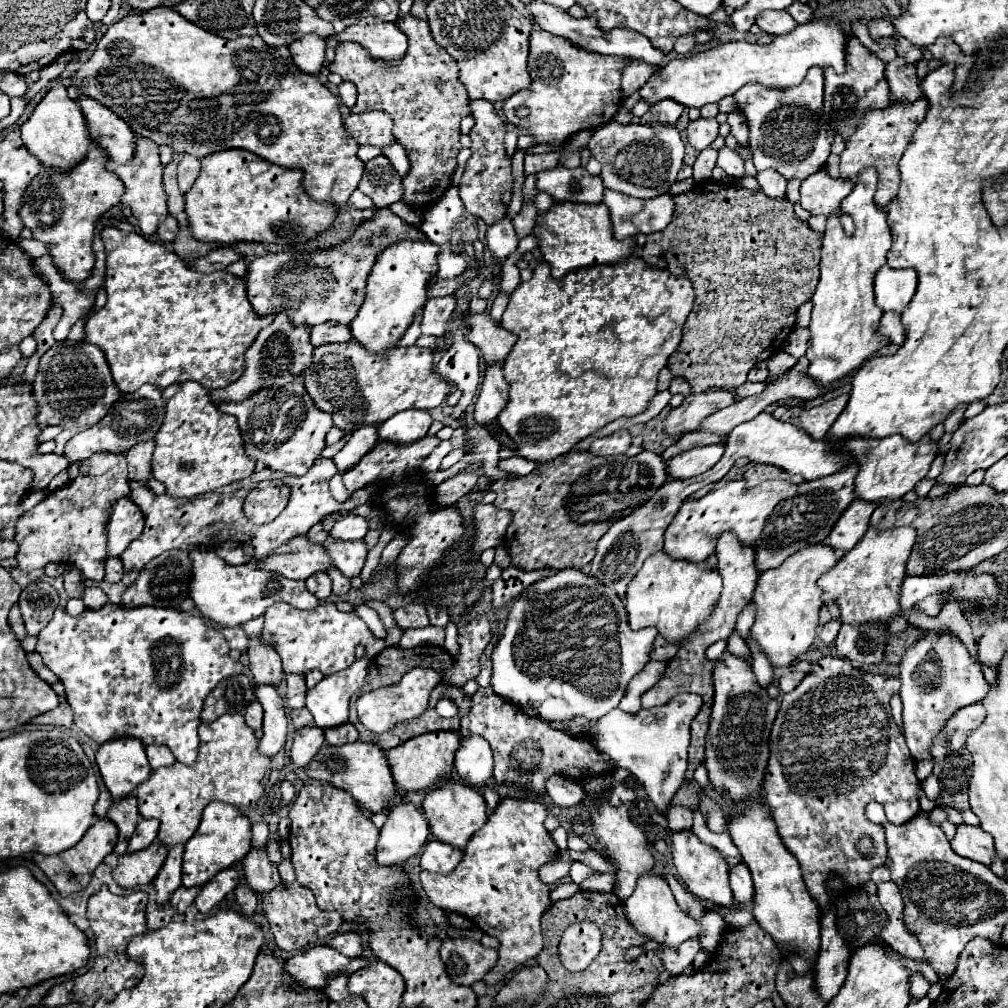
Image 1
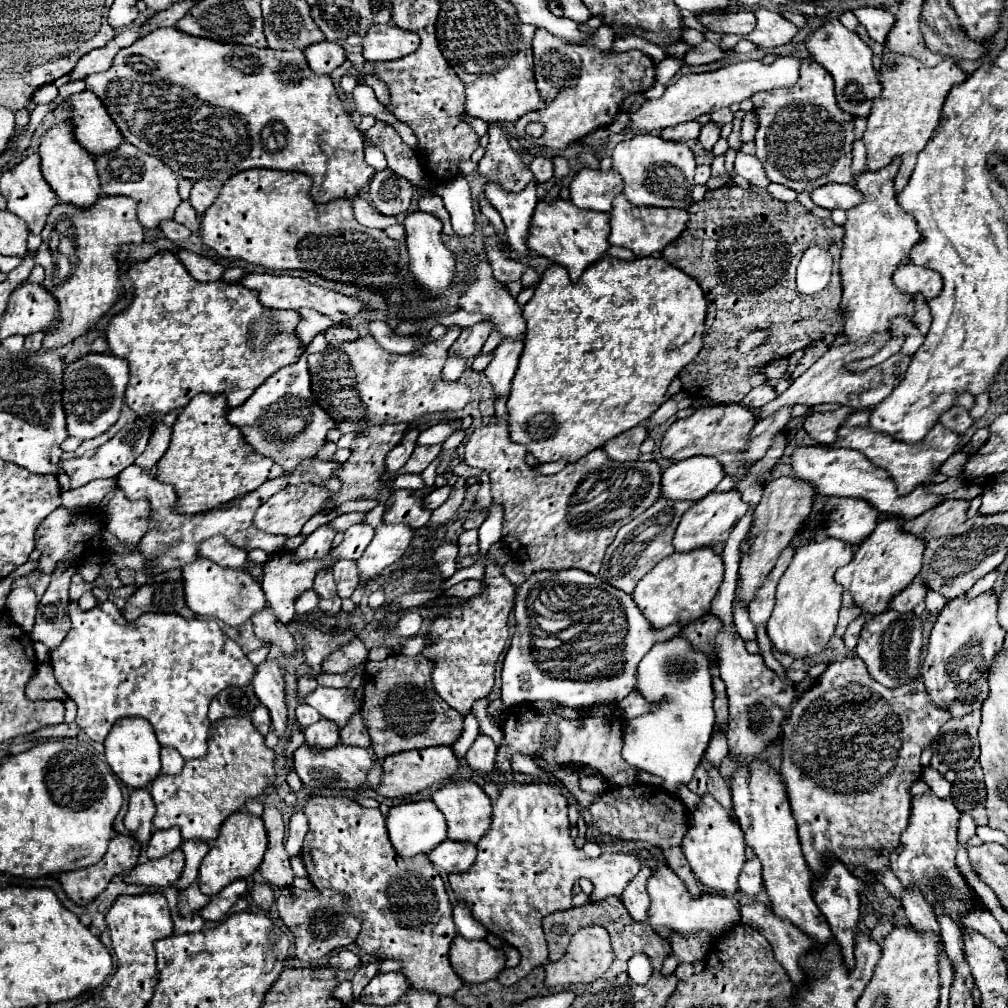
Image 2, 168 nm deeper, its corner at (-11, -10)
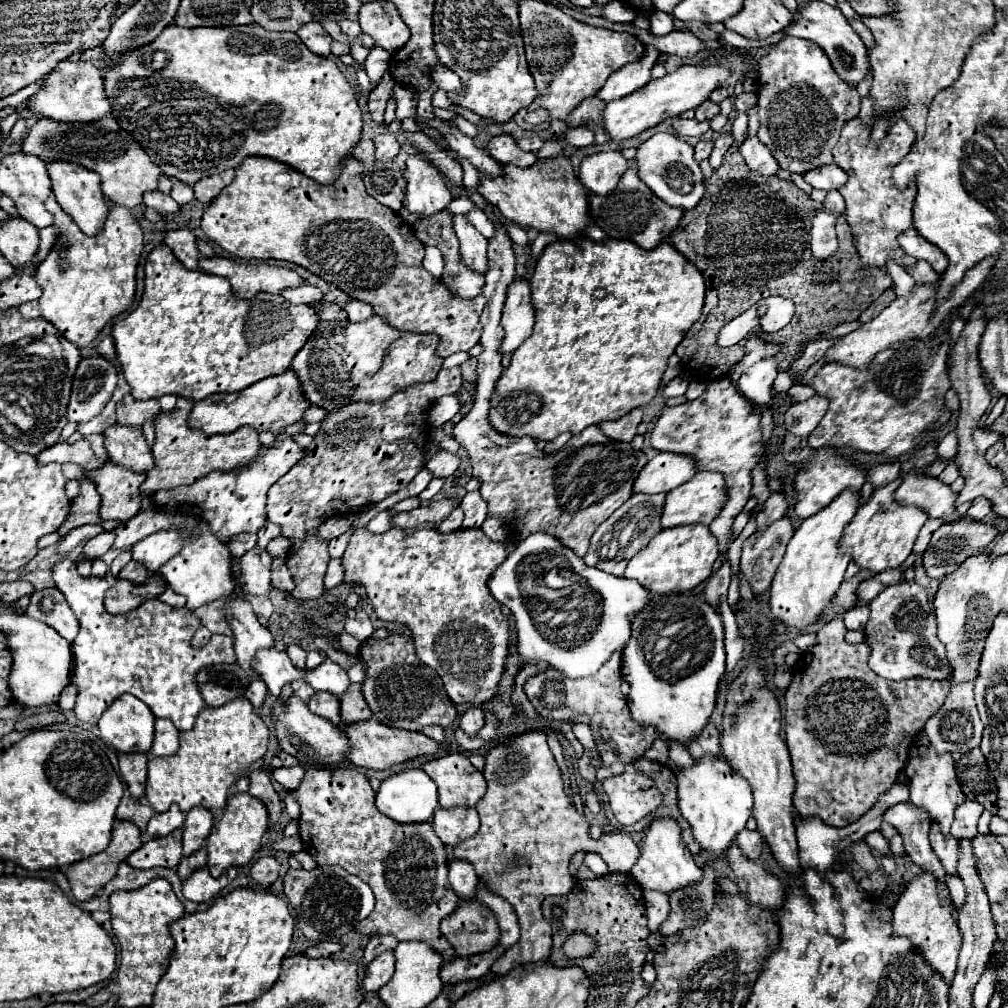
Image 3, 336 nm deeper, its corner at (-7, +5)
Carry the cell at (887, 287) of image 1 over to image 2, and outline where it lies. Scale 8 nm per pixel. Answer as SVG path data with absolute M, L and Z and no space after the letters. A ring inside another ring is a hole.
M908 262L894 272L894 284L908 294L922 294L924 298L932 300L942 290L942 276L932 268Z

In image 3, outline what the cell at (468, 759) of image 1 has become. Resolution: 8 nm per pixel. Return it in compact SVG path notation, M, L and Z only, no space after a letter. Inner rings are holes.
M470 707L462 717L460 717L460 729L466 735L474 735L482 729L484 725L484 713L480 707Z

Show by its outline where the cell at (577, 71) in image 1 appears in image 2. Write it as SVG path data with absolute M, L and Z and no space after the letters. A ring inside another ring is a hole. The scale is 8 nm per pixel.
M538 28L532 40L534 50L534 76L540 96L546 100L546 108L522 116L514 126L516 134L534 146L546 146L554 150L566 148L570 142L590 134L596 128L608 126L620 110L624 98L646 92L654 84L654 62L640 50L630 50L622 54L602 52L594 46L582 46L568 42ZM526 124L544 124L544 134L540 138L530 138L526 134Z

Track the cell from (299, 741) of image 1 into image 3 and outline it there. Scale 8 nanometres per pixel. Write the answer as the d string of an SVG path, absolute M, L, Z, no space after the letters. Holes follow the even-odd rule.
M314 693L312 701L308 701L308 707L318 717L328 719L334 725L340 723L340 701L338 697L332 697L332 693Z

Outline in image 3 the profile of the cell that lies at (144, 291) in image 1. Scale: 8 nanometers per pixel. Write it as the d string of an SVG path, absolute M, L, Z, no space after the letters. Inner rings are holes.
M162 243L146 257L146 285L138 309L114 323L112 339L122 373L136 399L178 395L200 401L214 393L236 393L264 377L284 373L316 325L314 307L290 305L282 295L270 293L258 293L252 299L236 297L226 277L186 269Z

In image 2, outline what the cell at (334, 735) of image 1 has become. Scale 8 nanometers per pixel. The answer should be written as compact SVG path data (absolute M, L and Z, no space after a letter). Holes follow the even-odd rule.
M356 712L352 716L352 720L348 720L348 724L340 730L340 740L342 740L342 744L370 748L370 736L368 736L368 730L366 730L366 726L362 722L360 712Z

